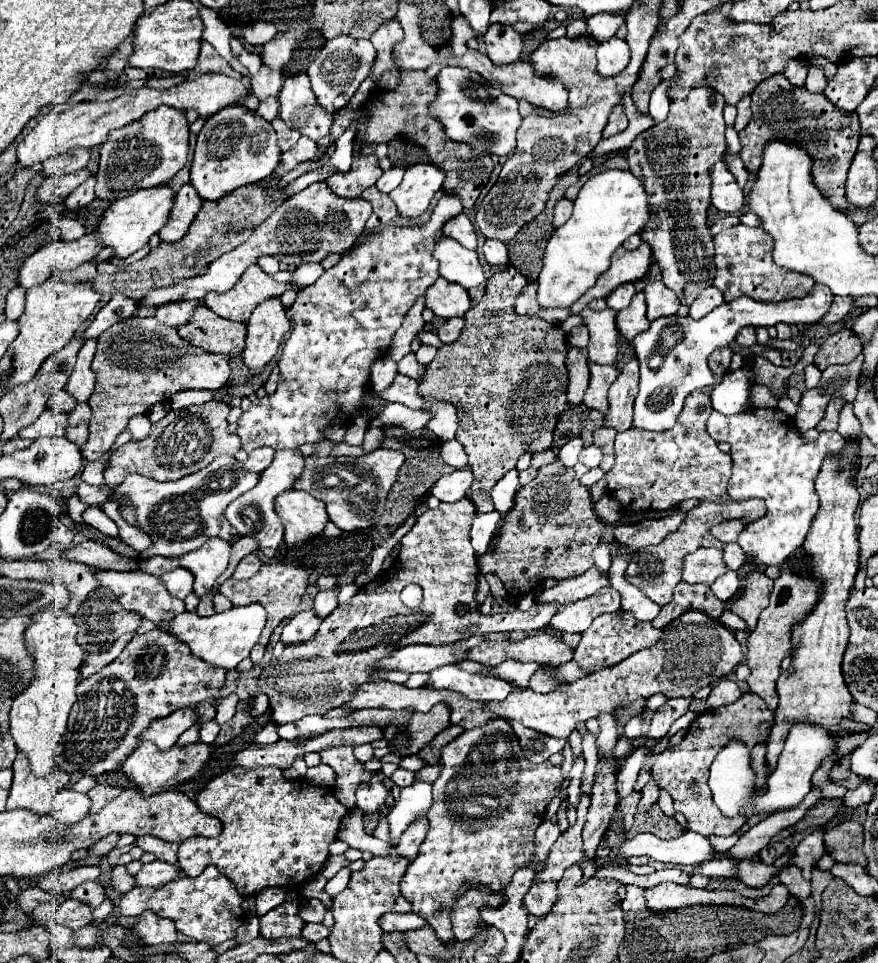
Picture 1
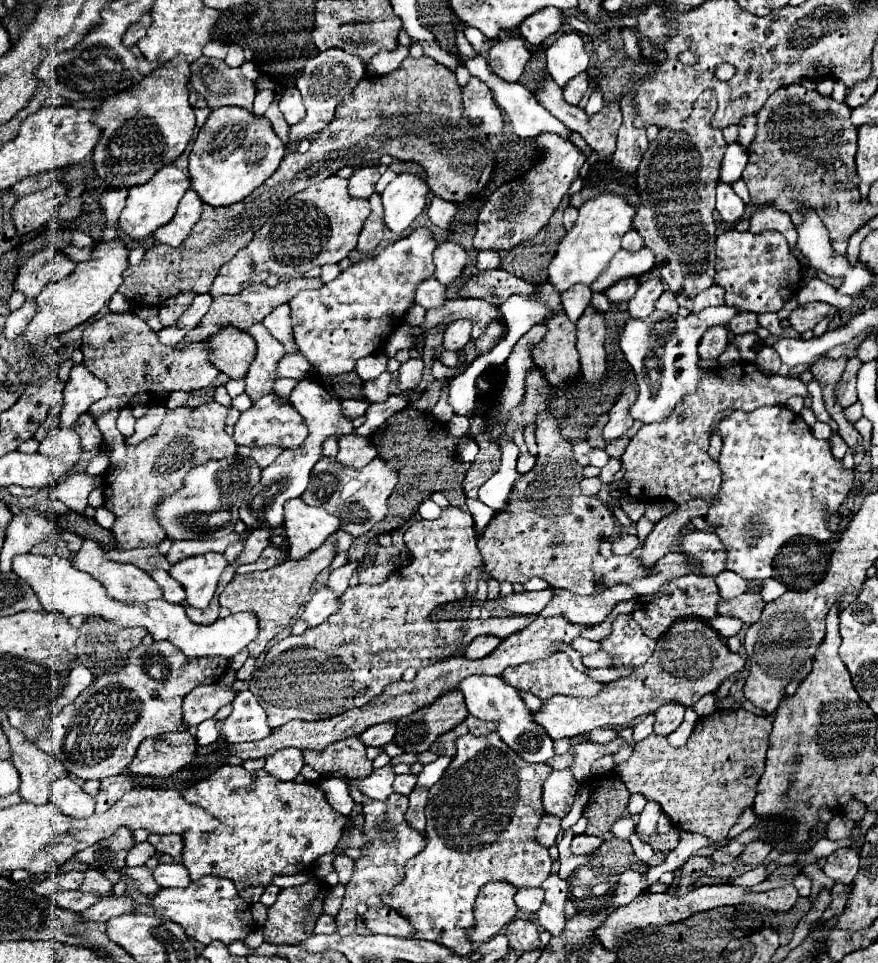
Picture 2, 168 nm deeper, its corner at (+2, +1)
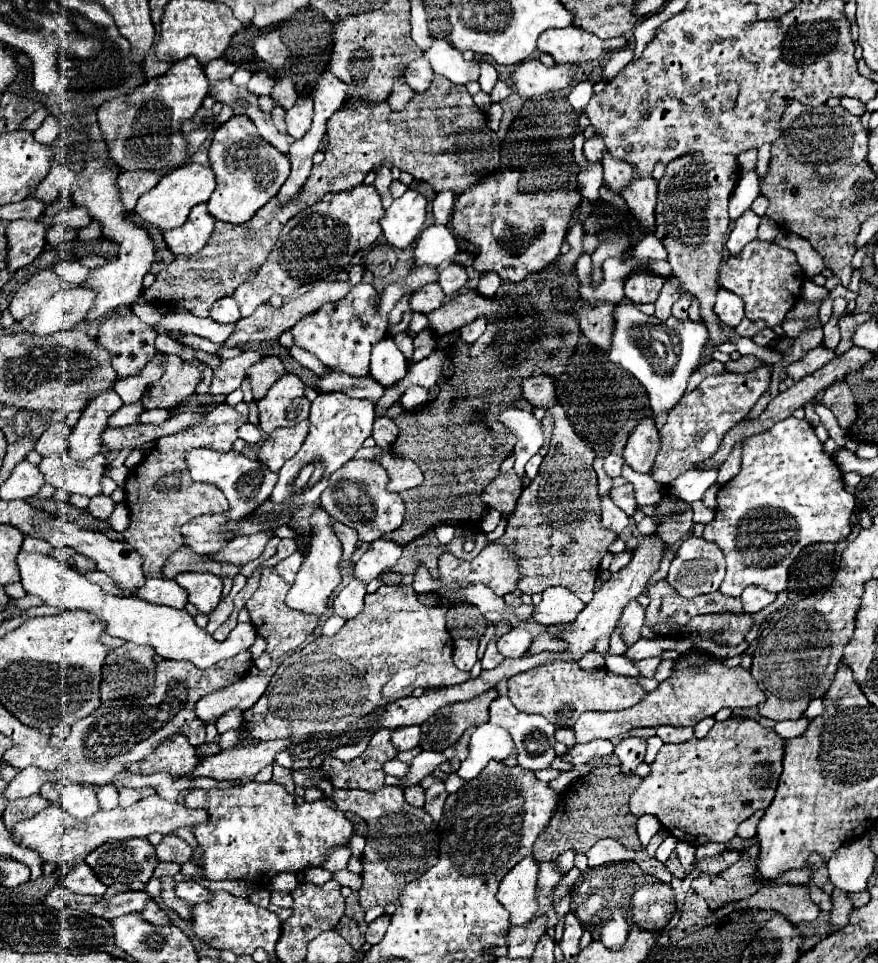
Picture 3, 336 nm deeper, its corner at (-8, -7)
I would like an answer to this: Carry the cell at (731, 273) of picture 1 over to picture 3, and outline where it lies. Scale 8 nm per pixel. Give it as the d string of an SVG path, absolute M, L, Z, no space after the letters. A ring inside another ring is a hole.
M753 240L737 256L729 256L719 272L721 286L731 290L745 302L745 316L749 320L765 320L769 328L779 326L785 314L801 300L803 270L795 258L795 252L781 248L773 242Z

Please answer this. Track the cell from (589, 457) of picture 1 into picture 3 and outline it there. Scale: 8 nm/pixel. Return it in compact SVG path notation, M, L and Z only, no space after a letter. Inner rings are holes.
M609 454L609 456L605 458L605 472L607 472L611 478L621 476L621 468L623 468L623 464L625 464L623 456L619 456L619 454Z

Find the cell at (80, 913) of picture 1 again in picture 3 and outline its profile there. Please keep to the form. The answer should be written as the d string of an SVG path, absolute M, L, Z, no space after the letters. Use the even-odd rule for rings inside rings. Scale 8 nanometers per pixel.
M151 898L151 900L147 900L147 904L145 904L145 908L139 912L141 916L143 916L143 920L147 920L149 924L155 924L155 926L163 926L163 924L171 924L169 922L169 918L167 918L167 914L155 904L155 900Z

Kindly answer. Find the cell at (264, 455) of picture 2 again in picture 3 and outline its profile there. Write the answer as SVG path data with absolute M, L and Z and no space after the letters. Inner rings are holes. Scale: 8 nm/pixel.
M307 420L299 422L289 430L287 428L273 430L267 436L267 440L263 440L263 446L259 450L259 462L263 462L273 472L279 472L281 466L299 452L305 436L307 436Z

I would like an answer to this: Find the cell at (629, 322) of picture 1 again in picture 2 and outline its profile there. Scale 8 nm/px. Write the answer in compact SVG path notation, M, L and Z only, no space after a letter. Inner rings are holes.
M649 278L641 282L635 296L629 300L629 314L635 318L647 318L655 310L655 302L663 292L665 288L659 278Z

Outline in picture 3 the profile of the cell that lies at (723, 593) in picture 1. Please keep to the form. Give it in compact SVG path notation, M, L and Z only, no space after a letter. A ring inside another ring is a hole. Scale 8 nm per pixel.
M749 586L743 590L741 594L741 600L743 600L743 610L749 612L749 614L755 614L759 610L763 610L767 604L771 604L775 600L777 594L773 592L767 592L763 588L755 588L755 586Z

